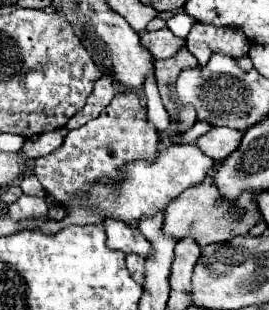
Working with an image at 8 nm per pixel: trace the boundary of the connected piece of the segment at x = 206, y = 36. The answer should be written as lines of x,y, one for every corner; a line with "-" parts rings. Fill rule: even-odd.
197,22
189,36
185,38
187,50
199,60
199,66
205,66
211,54
221,52
231,58
247,56
251,42
235,28
217,28

